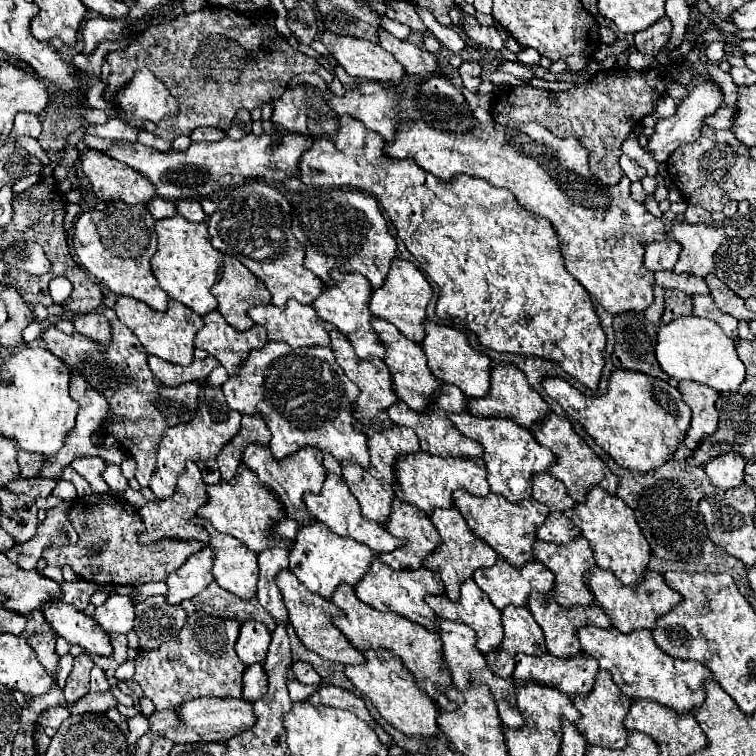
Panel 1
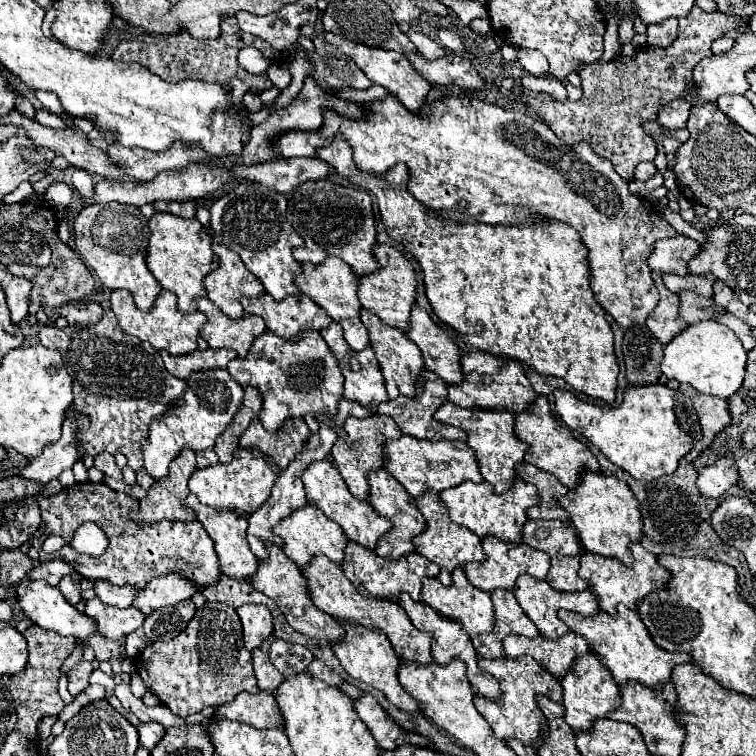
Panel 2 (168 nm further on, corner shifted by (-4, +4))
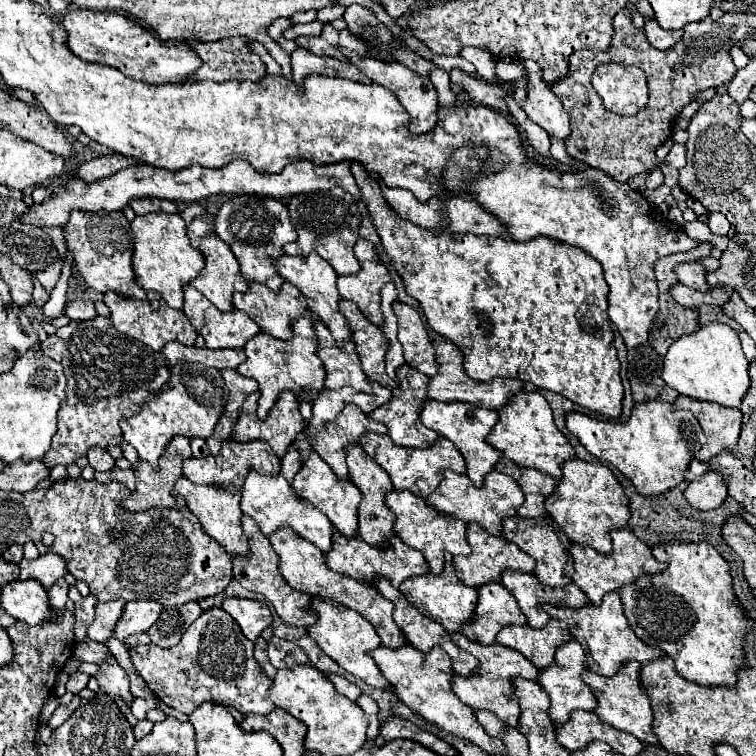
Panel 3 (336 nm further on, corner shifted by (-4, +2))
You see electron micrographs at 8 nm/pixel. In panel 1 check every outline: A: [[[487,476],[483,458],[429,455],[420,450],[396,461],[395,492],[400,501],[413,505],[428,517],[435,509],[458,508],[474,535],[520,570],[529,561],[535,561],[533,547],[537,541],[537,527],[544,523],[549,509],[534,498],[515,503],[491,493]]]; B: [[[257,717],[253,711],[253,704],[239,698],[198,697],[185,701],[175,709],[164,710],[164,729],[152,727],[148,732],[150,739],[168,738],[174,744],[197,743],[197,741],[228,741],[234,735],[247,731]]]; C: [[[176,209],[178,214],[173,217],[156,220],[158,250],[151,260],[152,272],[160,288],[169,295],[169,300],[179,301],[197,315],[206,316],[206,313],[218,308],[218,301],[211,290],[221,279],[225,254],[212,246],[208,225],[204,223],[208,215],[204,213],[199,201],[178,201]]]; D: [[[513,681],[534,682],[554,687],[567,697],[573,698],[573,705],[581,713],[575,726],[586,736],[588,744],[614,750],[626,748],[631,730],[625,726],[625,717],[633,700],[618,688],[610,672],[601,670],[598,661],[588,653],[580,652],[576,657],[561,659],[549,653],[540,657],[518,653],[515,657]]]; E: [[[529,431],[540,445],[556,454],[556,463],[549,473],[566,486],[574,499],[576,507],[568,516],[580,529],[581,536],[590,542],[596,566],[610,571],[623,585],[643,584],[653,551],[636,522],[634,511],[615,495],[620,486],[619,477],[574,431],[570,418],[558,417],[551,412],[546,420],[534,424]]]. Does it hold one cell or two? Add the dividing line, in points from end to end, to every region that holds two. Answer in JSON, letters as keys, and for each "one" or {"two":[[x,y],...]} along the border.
{"A":{"two":[[490,493],[485,496],[478,496],[467,490],[457,489],[452,494],[455,506]]},"B":"one","C":{"two":[[178,214],[190,221],[203,222]]},"D":{"two":[[601,670],[595,675],[593,686],[589,691],[578,694],[573,698]]},"E":{"two":[[614,495],[607,492],[601,486],[595,485],[588,492],[585,500],[576,504]]}}

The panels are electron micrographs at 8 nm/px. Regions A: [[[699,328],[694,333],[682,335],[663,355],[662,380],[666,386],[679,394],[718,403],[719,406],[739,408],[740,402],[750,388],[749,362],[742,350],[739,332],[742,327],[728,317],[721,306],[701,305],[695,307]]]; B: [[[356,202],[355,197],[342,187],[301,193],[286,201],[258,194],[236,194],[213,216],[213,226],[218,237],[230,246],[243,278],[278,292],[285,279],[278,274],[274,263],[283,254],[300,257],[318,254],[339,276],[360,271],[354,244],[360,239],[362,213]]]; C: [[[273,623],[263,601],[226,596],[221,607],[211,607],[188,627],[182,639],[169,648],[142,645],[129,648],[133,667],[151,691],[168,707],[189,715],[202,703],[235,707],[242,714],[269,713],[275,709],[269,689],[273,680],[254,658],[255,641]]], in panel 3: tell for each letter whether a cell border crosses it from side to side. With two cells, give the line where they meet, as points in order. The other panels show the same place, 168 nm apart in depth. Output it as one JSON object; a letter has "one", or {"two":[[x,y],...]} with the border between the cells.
{"A":{"two":[[699,326],[711,321],[717,321],[728,324],[738,332]]},"B":{"two":[[286,201],[289,219],[295,230],[296,238],[283,246],[283,253]]},"C":{"two":[[221,608],[231,616],[241,632],[254,643]]}}

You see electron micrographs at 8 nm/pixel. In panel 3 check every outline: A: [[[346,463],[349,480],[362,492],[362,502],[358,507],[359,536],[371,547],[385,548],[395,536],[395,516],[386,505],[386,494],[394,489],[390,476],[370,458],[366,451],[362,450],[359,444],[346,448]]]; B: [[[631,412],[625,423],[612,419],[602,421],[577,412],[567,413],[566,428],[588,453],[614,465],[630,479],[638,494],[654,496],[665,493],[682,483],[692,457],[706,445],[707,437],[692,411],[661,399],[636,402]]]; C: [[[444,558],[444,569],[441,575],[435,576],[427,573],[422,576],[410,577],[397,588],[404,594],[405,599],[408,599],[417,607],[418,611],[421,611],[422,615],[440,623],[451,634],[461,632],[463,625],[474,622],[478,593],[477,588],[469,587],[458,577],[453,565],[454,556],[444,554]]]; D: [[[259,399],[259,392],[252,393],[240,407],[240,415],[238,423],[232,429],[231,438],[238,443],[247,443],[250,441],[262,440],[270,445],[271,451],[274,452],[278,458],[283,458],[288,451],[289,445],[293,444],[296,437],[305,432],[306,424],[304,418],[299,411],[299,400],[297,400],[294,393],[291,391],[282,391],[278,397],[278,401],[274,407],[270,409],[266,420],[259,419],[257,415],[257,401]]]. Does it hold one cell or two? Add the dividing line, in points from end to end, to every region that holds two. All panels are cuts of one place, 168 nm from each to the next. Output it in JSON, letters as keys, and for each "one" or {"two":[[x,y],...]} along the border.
{"A":"one","B":"one","C":"one","D":"one"}

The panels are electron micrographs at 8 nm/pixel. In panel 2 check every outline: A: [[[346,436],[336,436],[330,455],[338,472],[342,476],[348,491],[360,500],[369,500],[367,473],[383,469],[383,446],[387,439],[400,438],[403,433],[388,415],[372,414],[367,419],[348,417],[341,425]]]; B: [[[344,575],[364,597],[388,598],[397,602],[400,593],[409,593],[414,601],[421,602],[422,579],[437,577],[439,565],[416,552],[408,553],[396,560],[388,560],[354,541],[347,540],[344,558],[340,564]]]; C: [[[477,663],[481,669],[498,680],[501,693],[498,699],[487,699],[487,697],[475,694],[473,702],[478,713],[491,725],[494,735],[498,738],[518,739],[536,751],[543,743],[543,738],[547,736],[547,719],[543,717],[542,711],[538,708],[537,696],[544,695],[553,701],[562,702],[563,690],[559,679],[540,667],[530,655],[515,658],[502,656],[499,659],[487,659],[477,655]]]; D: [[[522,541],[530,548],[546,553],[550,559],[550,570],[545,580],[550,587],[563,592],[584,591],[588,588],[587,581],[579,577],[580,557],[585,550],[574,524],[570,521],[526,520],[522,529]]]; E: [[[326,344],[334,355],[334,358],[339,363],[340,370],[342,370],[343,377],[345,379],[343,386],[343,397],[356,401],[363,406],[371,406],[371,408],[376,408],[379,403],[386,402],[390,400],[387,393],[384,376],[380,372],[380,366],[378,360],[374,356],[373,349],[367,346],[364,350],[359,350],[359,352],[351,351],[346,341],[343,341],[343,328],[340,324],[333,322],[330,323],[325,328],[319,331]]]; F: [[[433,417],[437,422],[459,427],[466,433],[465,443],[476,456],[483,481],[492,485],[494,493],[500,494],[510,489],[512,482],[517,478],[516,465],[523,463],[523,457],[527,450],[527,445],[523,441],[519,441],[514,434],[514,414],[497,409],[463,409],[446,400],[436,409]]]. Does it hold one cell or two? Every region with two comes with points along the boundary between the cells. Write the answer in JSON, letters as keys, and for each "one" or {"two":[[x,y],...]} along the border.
{"A":"one","B":"one","C":"one","D":"one","E":"one","F":"one"}

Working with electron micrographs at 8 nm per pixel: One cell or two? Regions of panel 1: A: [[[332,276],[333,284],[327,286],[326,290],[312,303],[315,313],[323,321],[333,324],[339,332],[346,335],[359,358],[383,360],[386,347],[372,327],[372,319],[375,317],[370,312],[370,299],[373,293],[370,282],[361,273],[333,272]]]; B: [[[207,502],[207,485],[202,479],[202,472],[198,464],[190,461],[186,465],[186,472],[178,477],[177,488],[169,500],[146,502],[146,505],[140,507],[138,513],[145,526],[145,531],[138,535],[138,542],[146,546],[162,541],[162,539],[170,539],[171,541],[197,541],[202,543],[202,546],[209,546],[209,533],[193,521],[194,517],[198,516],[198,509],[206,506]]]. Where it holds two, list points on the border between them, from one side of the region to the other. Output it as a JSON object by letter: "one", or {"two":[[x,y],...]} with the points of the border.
{"A":"one","B":"one"}

